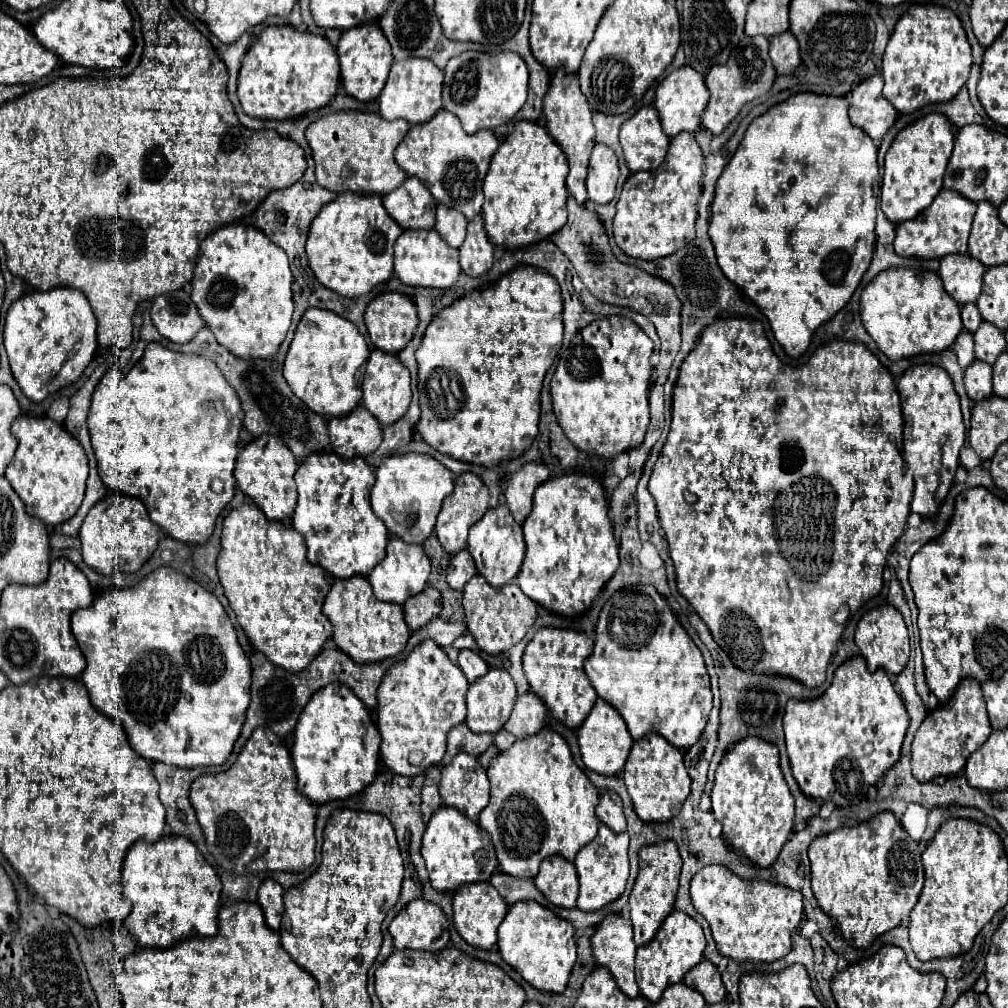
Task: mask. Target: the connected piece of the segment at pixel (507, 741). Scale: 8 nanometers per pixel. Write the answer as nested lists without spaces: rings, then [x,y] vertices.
[[[501,729],[501,731],[497,731],[497,733],[495,733],[495,745],[499,747],[499,751],[509,749],[513,743],[515,743],[515,737],[513,737],[509,731]]]

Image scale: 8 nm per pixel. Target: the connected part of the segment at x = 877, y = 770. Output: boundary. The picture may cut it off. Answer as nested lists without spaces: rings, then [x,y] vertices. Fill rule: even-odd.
[[[851,657],[835,671],[831,687],[817,701],[789,701],[785,709],[783,729],[793,777],[801,791],[811,799],[833,801],[837,807],[855,805],[865,799],[869,787],[899,761],[901,737],[905,737],[907,727],[909,715],[901,697],[895,693],[889,675],[883,669],[869,673],[863,657]]]

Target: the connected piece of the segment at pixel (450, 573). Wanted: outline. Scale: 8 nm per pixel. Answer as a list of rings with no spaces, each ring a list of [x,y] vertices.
[[[463,549],[451,557],[451,563],[447,569],[447,583],[451,589],[461,591],[475,573],[477,573],[477,569],[473,563],[473,557],[469,555],[467,549]]]

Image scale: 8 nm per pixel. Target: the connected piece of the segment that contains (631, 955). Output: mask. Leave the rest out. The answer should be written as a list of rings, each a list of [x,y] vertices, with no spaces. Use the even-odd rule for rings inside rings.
[[[613,913],[597,927],[591,937],[593,955],[599,965],[607,967],[627,997],[637,997],[639,987],[635,983],[633,963],[635,963],[635,943],[631,921],[623,913]]]

